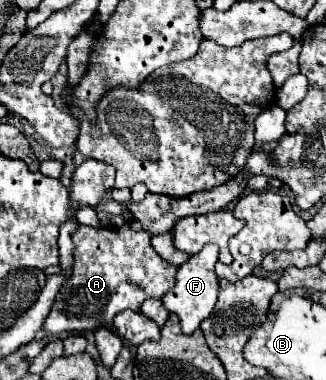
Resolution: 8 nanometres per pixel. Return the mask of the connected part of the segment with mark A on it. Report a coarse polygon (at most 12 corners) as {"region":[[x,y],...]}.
{"region":[[137,221],[79,225],[47,337],[109,327],[177,269]]}

